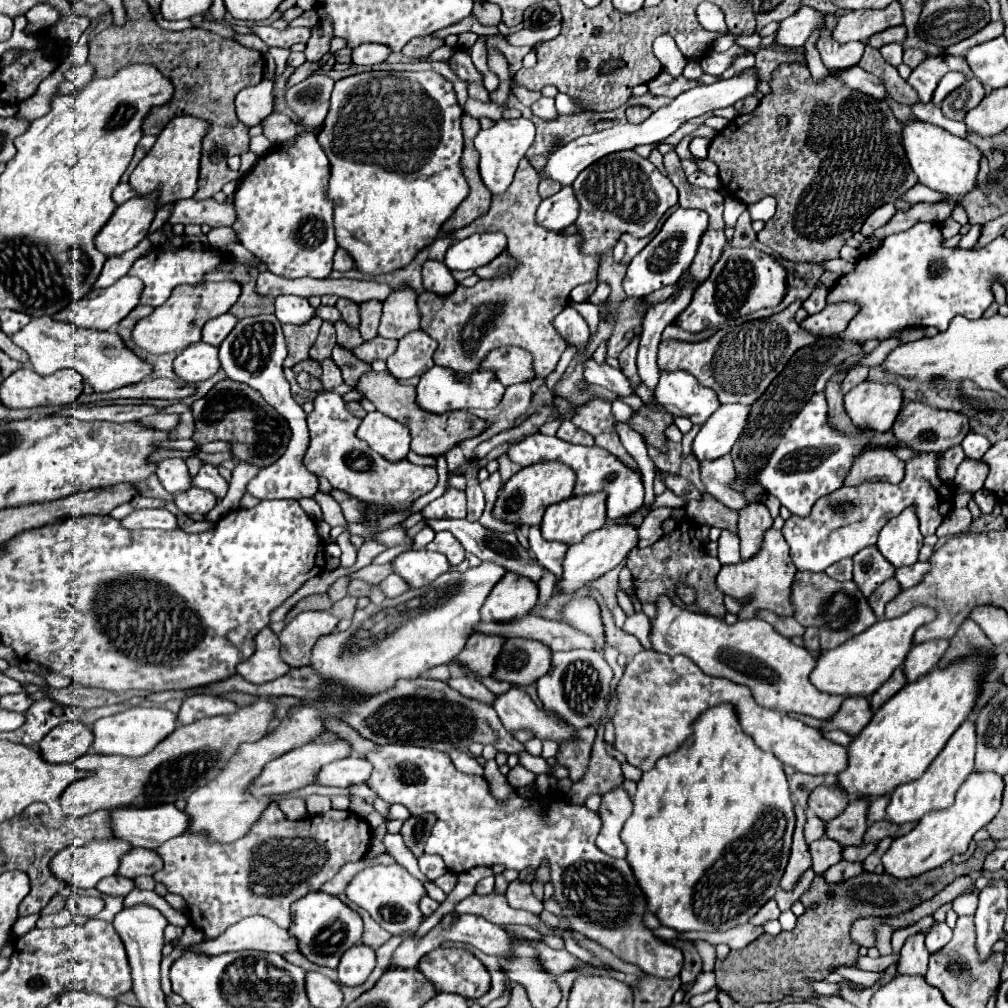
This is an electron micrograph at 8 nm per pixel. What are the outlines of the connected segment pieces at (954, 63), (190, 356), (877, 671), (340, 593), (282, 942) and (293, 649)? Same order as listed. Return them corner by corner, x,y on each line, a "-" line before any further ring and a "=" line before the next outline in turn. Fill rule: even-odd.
950,54
930,56
918,68
912,70
912,74
906,82
918,92
920,102
926,104
932,100
932,94
934,94
938,82
942,80
942,76
952,70
968,74
968,64
960,56
950,56
=
204,342
190,344
174,360
174,372
186,382
208,380
218,370
220,370
218,348
212,344
204,344
=
916,606
904,616
876,622
868,632
862,632
860,636
854,636
852,640
840,644
840,648
822,652
818,658
816,668
810,674
810,682
826,694
834,696
872,696
888,678
890,674
904,662
910,646
912,646
912,634
922,624
928,624
934,620
936,612
926,606
=
340,578
340,580
336,580
336,582
330,586
330,590
328,590
330,600
332,600
332,602
342,600
342,598
346,596
346,586
348,586
348,578
=
250,916
228,928
216,940
204,940
192,946
192,950
210,956
234,950
262,950
284,954
284,952
298,952
298,944
288,930
280,928
278,924
272,924
272,920
264,916
=
300,612
278,634
282,642
282,660
292,668
308,666
310,650
316,640
324,634
334,632
336,624
338,620
330,612

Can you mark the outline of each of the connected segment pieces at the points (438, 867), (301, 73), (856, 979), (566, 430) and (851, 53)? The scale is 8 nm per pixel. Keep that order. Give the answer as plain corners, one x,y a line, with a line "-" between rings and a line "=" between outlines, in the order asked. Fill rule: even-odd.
422,854
422,856
418,858
418,864
420,864
420,870
422,870
422,872
428,876
428,880
432,880
432,882
446,872
444,860
440,860
440,856
436,856
436,854
=
304,62
302,66
298,66
298,68
292,72
292,76
288,78
288,84
286,84
286,86
290,88
290,86
294,86
294,84
302,82
304,78
308,78
308,76
310,76
312,72
316,72
316,70
318,70
318,64
316,64
316,62
314,62
314,64
310,64
310,62
=
838,967
835,968
832,972
837,972
843,978
848,979
856,984
862,984
863,986
871,986
874,984
874,982
876,982
876,980
879,980
881,974
863,971
855,967
=
564,420
564,422
560,424
560,428
558,428
556,436
558,436
558,438
562,438
562,440
566,440
566,442
570,442
570,444
594,446
594,438
592,438
588,432
584,432
582,428
574,426
570,420
=
822,32
816,48
820,52
820,58
824,62
824,66
828,70
842,70
842,68
850,68
854,64
858,64
862,52
864,52
864,44
862,42
848,42
848,44
840,44
836,40
832,40
830,32

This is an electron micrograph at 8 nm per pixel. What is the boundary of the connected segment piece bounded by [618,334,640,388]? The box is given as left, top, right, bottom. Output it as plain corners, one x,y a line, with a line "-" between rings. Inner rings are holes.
634,334
634,338
630,340
630,344
622,350
622,354
620,354
620,368
622,368
622,372
630,378
630,380
634,380
634,388
636,388
636,384
640,382
640,378
638,378
638,374
636,374
636,352
638,352
638,342
640,342
640,334

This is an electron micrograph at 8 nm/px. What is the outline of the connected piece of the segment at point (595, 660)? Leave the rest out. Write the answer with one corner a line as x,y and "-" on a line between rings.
568,650
552,654
552,668
544,674
538,684
538,696
544,708
556,712
562,720
570,722
574,728
584,728
588,724
598,724
606,710
606,694
612,678
612,670
606,660
594,650

